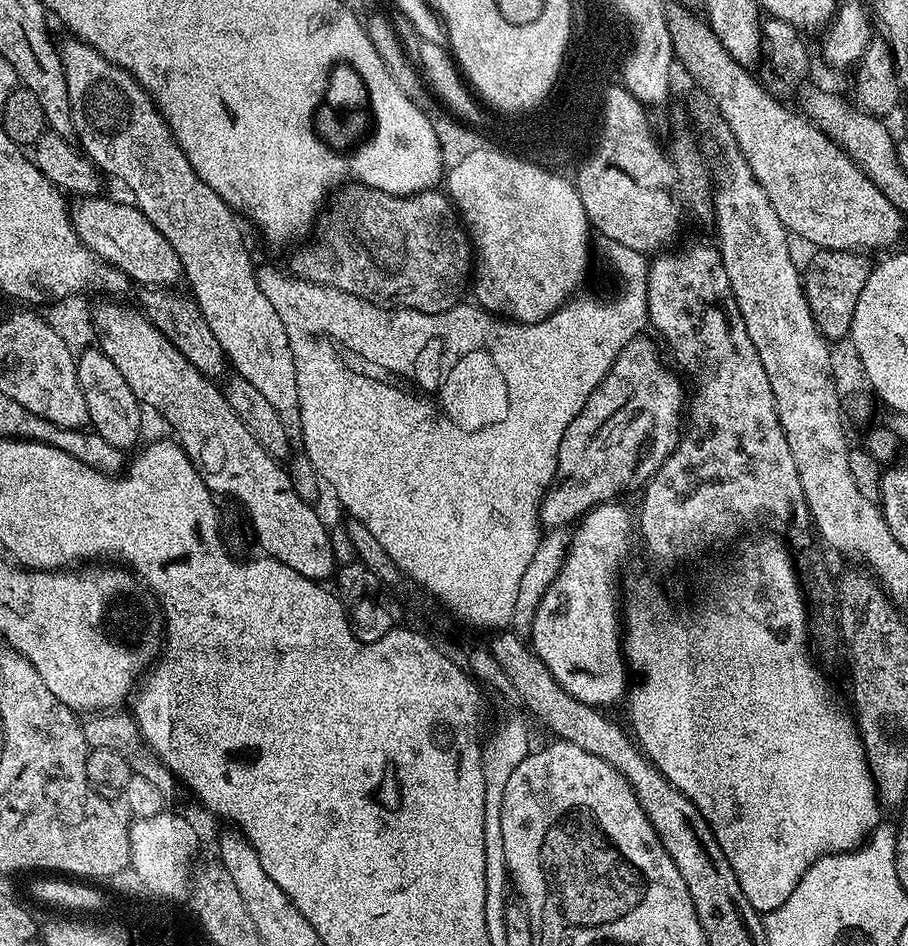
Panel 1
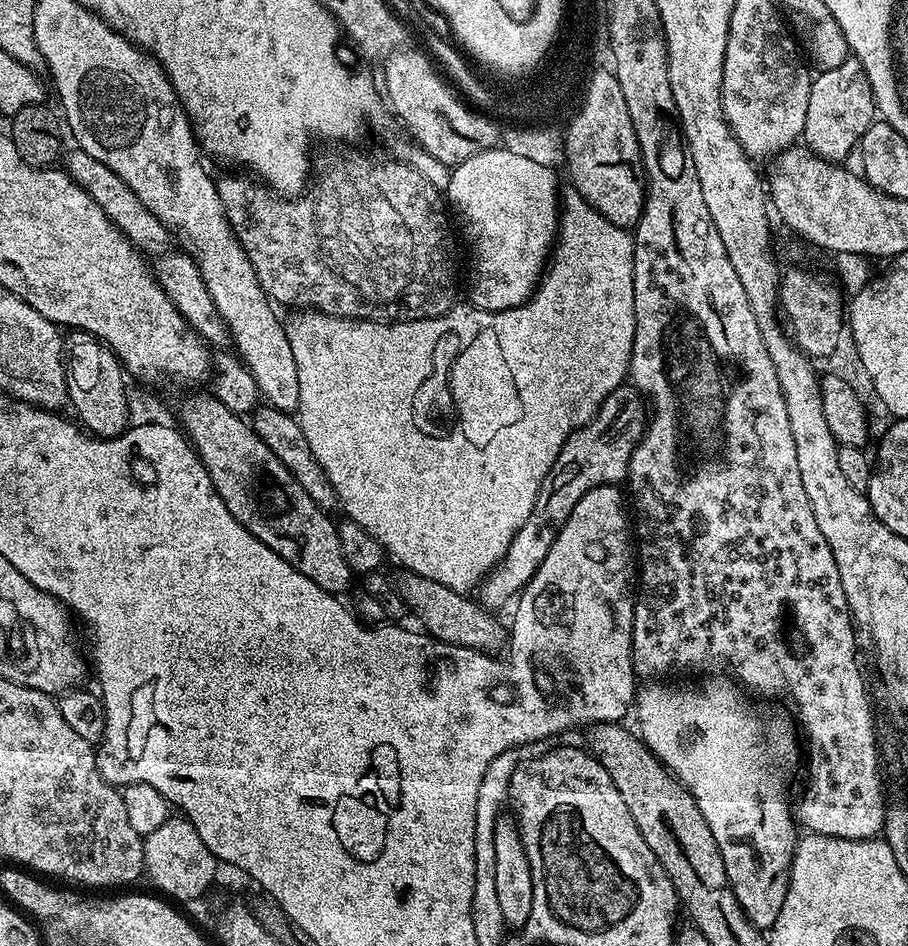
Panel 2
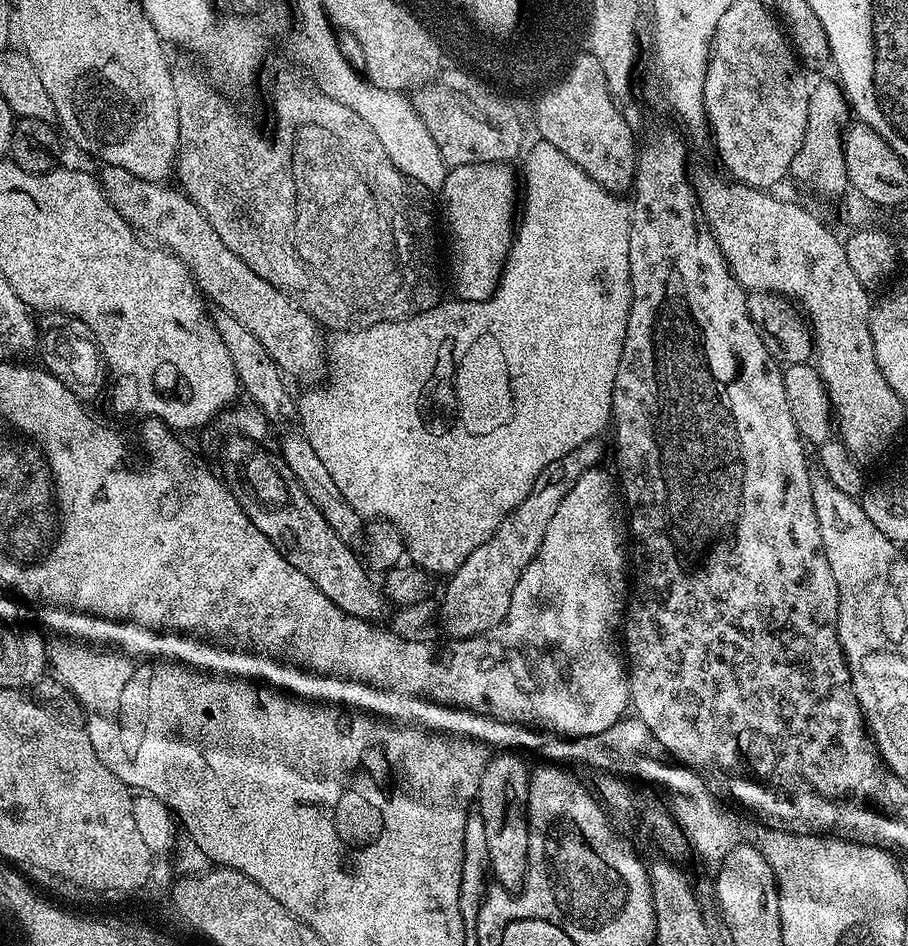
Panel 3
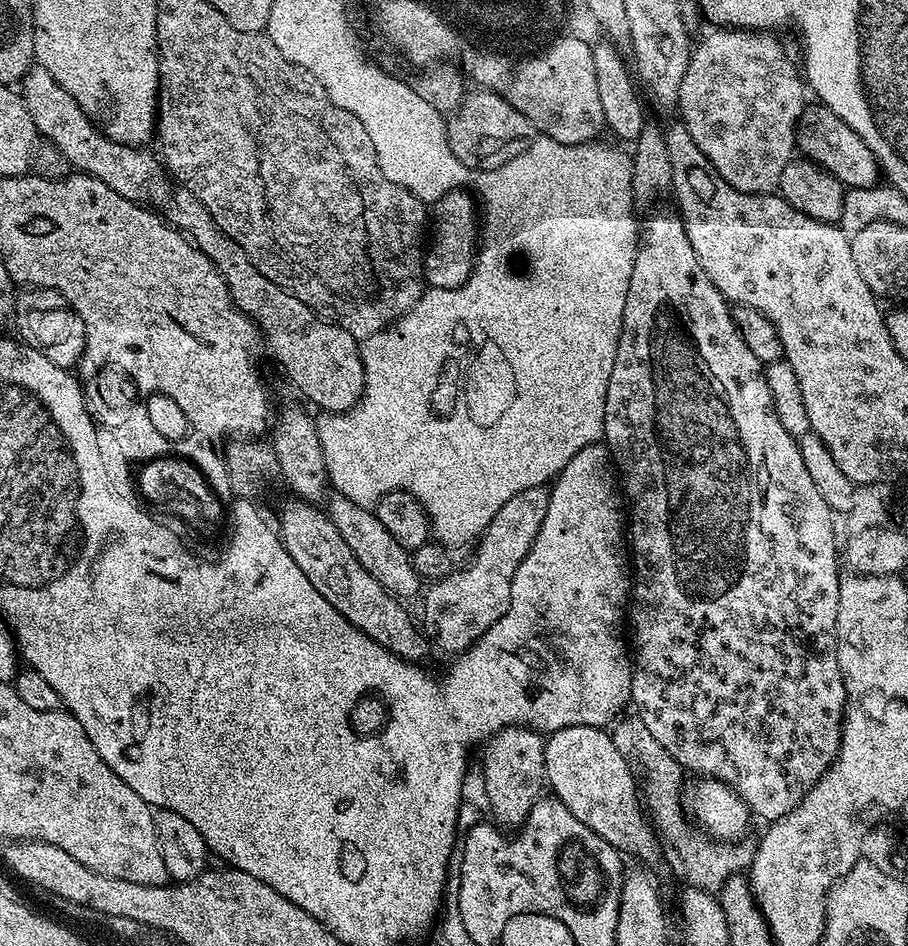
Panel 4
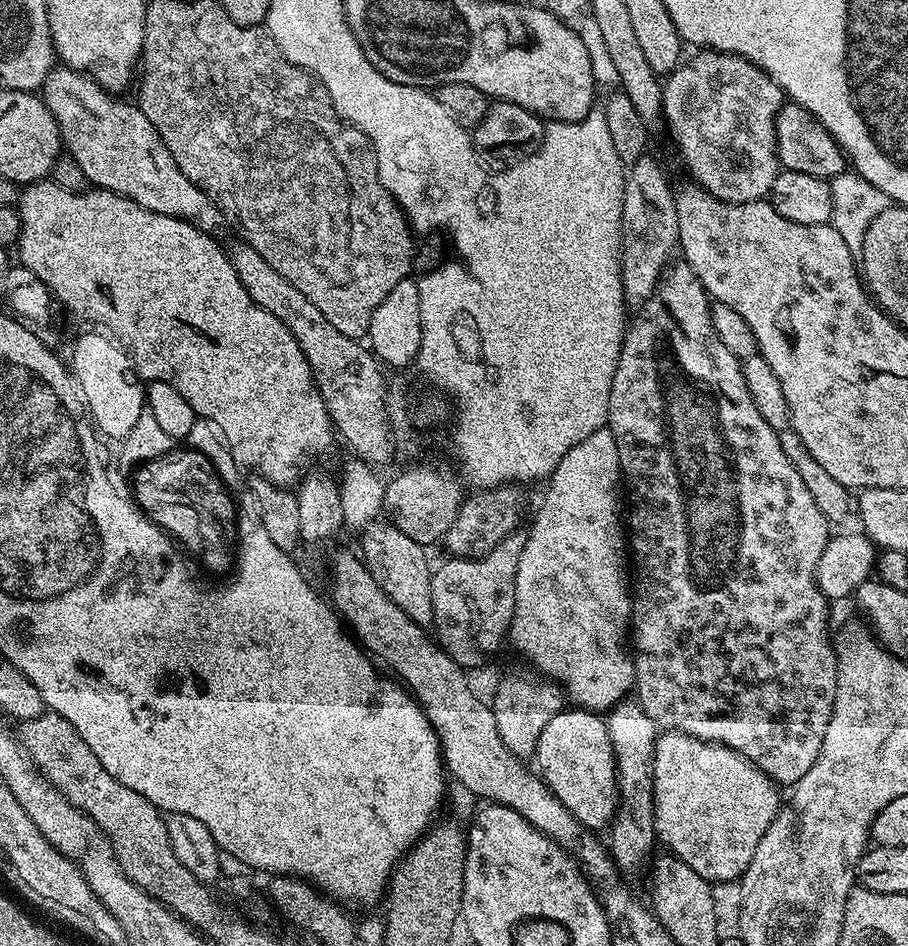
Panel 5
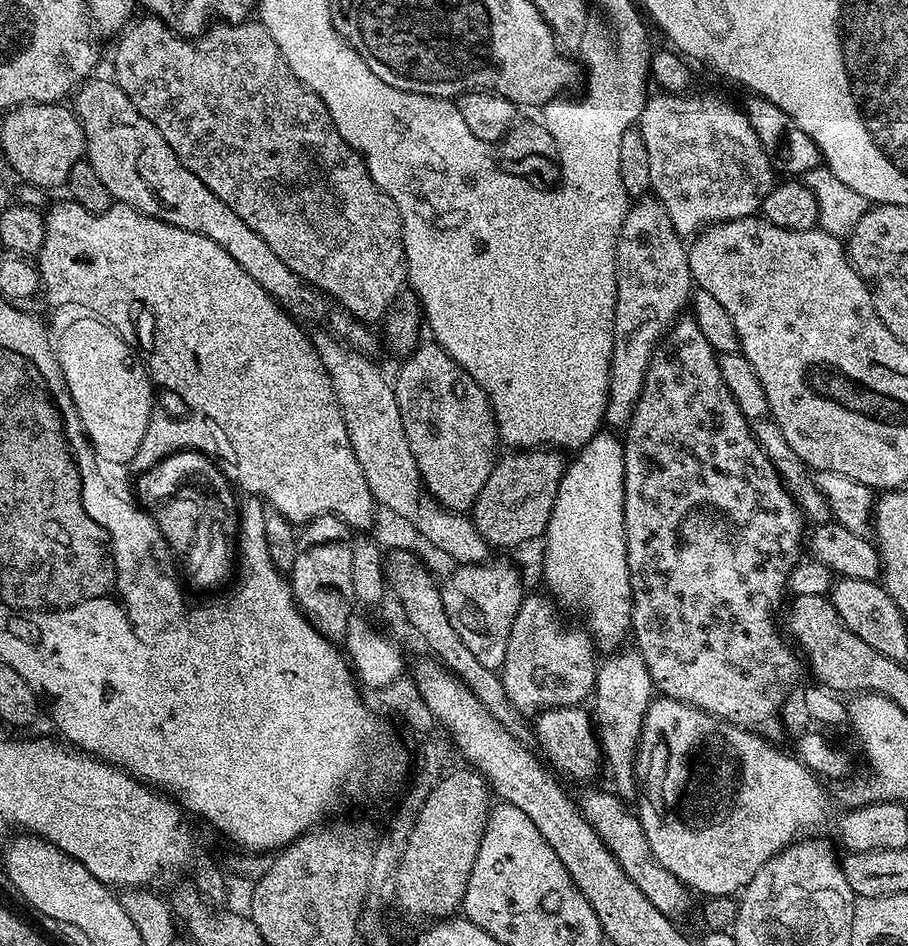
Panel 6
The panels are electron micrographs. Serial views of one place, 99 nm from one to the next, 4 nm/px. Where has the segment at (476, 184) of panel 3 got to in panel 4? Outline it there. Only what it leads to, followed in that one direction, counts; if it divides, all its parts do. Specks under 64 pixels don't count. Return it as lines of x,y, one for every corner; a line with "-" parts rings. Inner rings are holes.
453,188
430,208
430,239
424,253
424,282
428,288
457,288
468,281
478,251
478,204
471,191

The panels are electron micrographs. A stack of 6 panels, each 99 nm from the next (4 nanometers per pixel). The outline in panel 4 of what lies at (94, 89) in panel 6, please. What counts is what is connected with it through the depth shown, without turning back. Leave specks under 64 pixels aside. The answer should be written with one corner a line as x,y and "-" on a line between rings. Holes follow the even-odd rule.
33,63
24,73
18,91
24,98
26,110
30,110
30,118
34,118
37,133
47,143
58,146
58,150
66,154
76,172
97,176
99,180
106,182
106,186
110,186
110,190
118,190
118,194
122,194
122,198
127,200
144,202
147,196
163,190
161,161
144,152
148,150
143,147
111,140
100,131
82,110
82,106
78,106
78,102
70,98
70,94
66,94
66,90
62,90
62,86
54,82
54,78
50,78
50,70

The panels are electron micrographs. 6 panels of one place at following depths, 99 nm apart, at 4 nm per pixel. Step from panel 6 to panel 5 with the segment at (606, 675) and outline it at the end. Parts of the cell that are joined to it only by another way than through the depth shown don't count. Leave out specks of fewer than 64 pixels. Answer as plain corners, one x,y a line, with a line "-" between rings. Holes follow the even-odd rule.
621,702
607,713
610,746
614,746
616,781
620,801
612,818
610,833
612,861
625,877
645,871
652,847
657,847
656,819
654,818
654,784
652,782
652,759
656,749
658,729
656,723
642,710
638,702

